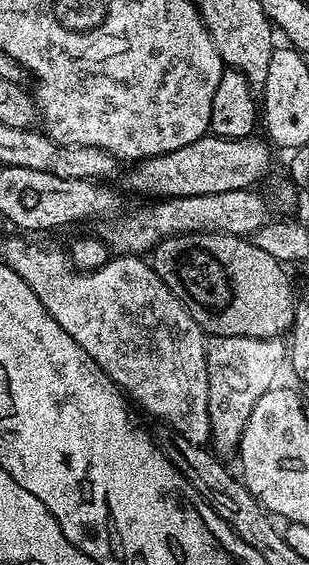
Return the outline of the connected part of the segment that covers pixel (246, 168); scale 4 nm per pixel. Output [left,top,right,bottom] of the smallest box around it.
[120,133,270,199]

